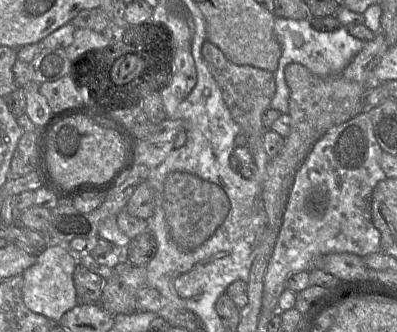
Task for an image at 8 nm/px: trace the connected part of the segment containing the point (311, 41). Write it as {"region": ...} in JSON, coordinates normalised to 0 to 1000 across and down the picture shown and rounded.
{"region":[[[693,51],[690,105],[708,142],[708,172],[698,211],[690,217],[695,244],[695,280],[683,304],[683,325],[698,328],[708,343],[725,343],[730,271],[718,241],[718,205],[725,193],[751,190],[776,205],[786,220],[824,232],[861,223],[889,175],[914,148],[917,127],[884,108],[872,81],[856,78],[839,96],[809,96],[793,90],[778,60],[741,60]]]}

